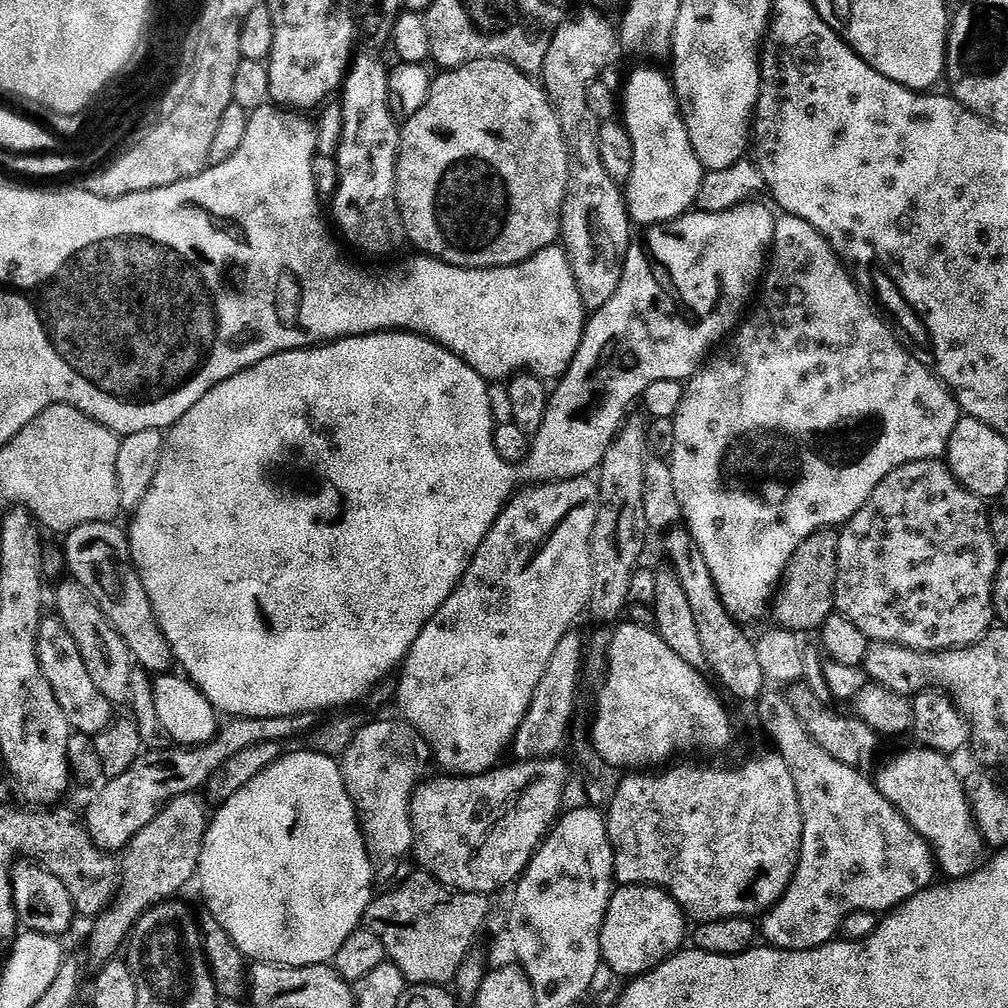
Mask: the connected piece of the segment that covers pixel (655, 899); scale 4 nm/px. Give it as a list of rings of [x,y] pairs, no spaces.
[[[650,884],[617,887],[600,935],[603,963],[617,977],[645,976],[685,947],[684,939],[690,936],[688,923],[690,920],[684,907],[668,889],[653,888]]]

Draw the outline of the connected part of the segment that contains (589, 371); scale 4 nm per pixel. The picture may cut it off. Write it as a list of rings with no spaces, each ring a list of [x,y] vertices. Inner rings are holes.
[[[750,202],[742,207],[735,208],[734,210],[726,210],[725,212],[702,212],[699,210],[693,210],[683,216],[678,220],[673,220],[671,224],[665,224],[663,226],[656,226],[651,229],[652,232],[648,236],[648,245],[645,248],[640,248],[640,246],[633,247],[632,251],[628,253],[628,261],[624,264],[624,280],[620,283],[620,289],[616,292],[614,298],[609,302],[606,307],[599,309],[595,313],[596,316],[587,321],[584,337],[582,338],[582,342],[580,343],[580,349],[578,350],[578,354],[576,355],[574,363],[572,363],[571,368],[568,369],[567,375],[565,375],[558,384],[560,389],[555,390],[554,392],[554,411],[547,417],[546,421],[546,433],[548,432],[548,437],[545,440],[537,439],[534,444],[534,450],[528,456],[528,462],[526,465],[526,471],[528,471],[528,476],[532,480],[532,482],[555,482],[557,480],[578,480],[584,477],[587,477],[589,474],[595,473],[597,469],[599,469],[600,464],[606,458],[606,452],[610,450],[610,446],[616,440],[616,435],[620,433],[621,428],[624,427],[630,413],[633,411],[632,403],[639,401],[641,397],[643,397],[644,391],[649,388],[654,382],[662,382],[665,378],[670,378],[671,380],[679,380],[681,382],[687,382],[692,379],[693,376],[696,375],[697,372],[700,371],[701,368],[704,367],[706,361],[713,355],[714,349],[712,347],[715,344],[723,345],[725,343],[726,338],[731,337],[733,333],[737,331],[738,325],[745,319],[746,313],[749,311],[748,303],[752,300],[752,295],[757,295],[758,285],[761,283],[762,277],[766,272],[766,265],[770,260],[770,253],[772,250],[772,240],[776,237],[776,224],[778,221],[778,216],[775,211],[771,207],[767,208],[766,205],[760,204],[764,202]]]

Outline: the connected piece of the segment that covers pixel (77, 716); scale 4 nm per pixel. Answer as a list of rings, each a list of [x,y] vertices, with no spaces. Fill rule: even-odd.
[[[45,615],[40,622],[38,650],[40,651],[40,665],[46,674],[47,681],[50,682],[59,705],[62,706],[68,721],[72,723],[73,729],[91,738],[106,731],[114,720],[114,715],[112,716],[114,704],[95,686],[86,668],[86,662],[83,661],[79,646],[63,622],[55,615]]]

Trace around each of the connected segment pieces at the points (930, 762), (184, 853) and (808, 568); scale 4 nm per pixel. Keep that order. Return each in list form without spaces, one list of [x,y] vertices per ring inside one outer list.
[[[923,746],[915,747],[890,757],[884,765],[881,763],[875,769],[876,789],[932,845],[939,871],[943,875],[945,872],[949,881],[963,880],[981,867],[986,853],[984,836],[974,819],[972,804],[968,801],[966,784],[964,788],[949,757]]]
[[[189,794],[172,801],[128,845],[128,858],[122,862],[120,892],[109,908],[95,917],[93,923],[96,924],[92,928],[94,959],[108,962],[119,957],[120,947],[127,942],[132,927],[139,920],[141,923],[145,913],[155,905],[171,901],[175,892],[182,891],[191,880],[197,879],[210,823],[210,811],[202,797],[200,794]]]
[[[822,528],[819,532],[814,533],[810,538],[806,538],[806,542],[802,542],[802,546],[798,546],[798,550],[792,555],[792,561],[788,563],[788,570],[784,574],[784,579],[774,597],[774,603],[771,605],[770,612],[774,617],[776,615],[775,623],[781,628],[788,628],[792,632],[801,634],[815,633],[817,630],[824,627],[826,621],[833,616],[837,611],[836,606],[836,579],[838,578],[838,546],[840,545],[840,532],[832,528]]]

